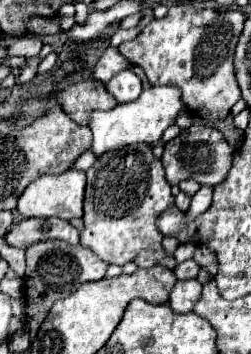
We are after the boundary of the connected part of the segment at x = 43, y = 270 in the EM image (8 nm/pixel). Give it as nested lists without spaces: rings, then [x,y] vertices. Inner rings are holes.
[[[46,240],[34,244],[26,250],[26,274],[24,274],[24,302],[26,302],[26,328],[30,338],[36,338],[36,332],[44,318],[48,316],[50,308],[56,300],[66,298],[72,294],[80,284],[102,280],[106,276],[108,262],[100,260],[90,248],[76,244],[70,246],[62,240]]]

